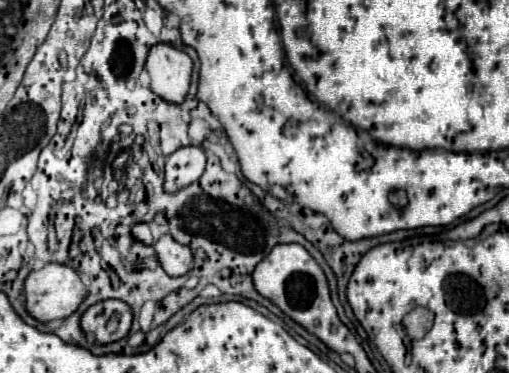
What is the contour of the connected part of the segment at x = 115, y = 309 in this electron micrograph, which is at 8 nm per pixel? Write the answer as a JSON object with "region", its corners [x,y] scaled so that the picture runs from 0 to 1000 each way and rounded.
{"region":[[[202,804],[183,815],[159,853],[159,879],[183,890],[194,922],[246,906],[257,885],[261,836],[242,804]]]}

